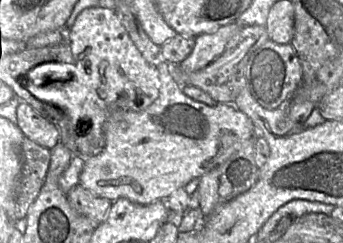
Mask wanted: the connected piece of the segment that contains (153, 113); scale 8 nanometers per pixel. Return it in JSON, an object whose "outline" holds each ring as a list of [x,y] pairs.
{"outline":[[[160,60],[156,67],[159,72],[158,98],[143,111],[111,112],[104,124],[104,150],[94,157],[84,159],[80,185],[98,197],[110,201],[126,198],[141,205],[166,201],[173,192],[184,188],[192,179],[201,178],[238,151],[245,141],[256,137],[251,119],[233,104],[218,103],[208,106],[195,101],[184,94],[183,87],[171,75],[167,61]]]}

